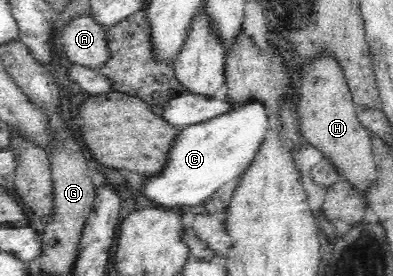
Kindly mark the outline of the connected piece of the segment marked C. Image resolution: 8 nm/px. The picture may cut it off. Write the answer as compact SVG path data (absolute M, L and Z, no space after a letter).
M256 97L245 101L236 101L229 111L204 119L202 122L188 123L179 129L178 136L168 152L168 165L158 176L147 177L136 189L140 189L140 193L144 193L146 198L156 205L164 207L197 205L210 198L216 191L223 189L223 184L251 166L256 153L264 142L268 124L266 103Z

